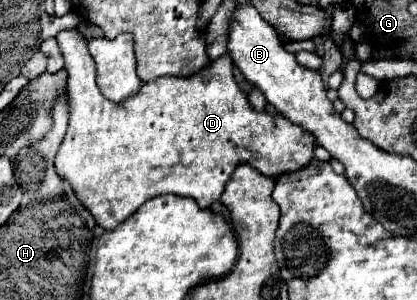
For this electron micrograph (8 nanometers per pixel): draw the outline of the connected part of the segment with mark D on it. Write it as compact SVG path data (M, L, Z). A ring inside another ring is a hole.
M65 30L57 36L57 42L59 42L59 48L63 50L63 56L65 56L65 68L67 68L67 88L69 88L69 100L71 100L71 118L69 118L69 128L67 128L67 134L61 142L61 148L57 152L57 158L55 158L55 168L59 172L61 178L69 180L77 198L83 202L83 206L93 214L93 218L97 220L97 224L105 230L113 230L117 228L121 222L125 222L145 200L149 198L155 198L157 194L175 194L175 196L189 196L193 198L199 208L209 208L213 202L217 202L223 194L223 188L229 180L229 176L233 174L233 170L237 168L237 164L249 164L253 166L255 170L259 170L261 174L265 176L271 176L271 178L277 178L279 174L289 174L289 172L297 172L301 170L303 166L307 166L313 158L315 158L315 138L311 132L301 132L301 128L297 128L293 122L289 122L283 114L275 112L275 114L269 114L269 112L257 112L251 108L249 100L247 100L247 94L241 92L241 88L237 86L235 78L233 78L233 62L229 56L223 56L223 58L217 58L215 62L211 62L207 66L207 70L199 72L199 74L193 74L189 78L177 78L177 76L159 76L155 78L153 82L147 82L139 88L137 94L131 94L129 98L125 98L123 102L115 104L111 100L107 100L101 90L97 88L97 82L95 82L95 62L87 50L87 42L85 38L81 38L81 34L77 30Z

